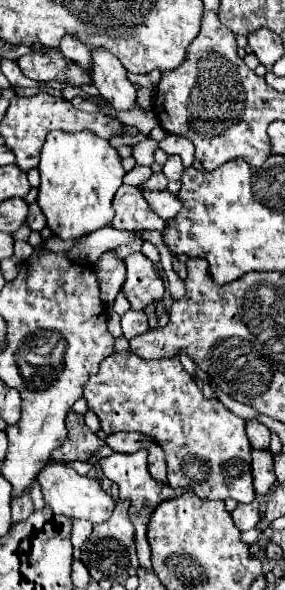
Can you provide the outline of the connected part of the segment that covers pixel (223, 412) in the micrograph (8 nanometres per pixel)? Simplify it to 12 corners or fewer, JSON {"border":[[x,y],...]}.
{"border":[[113,352],[83,396],[163,446],[167,482],[255,500],[245,420],[177,358]]}

